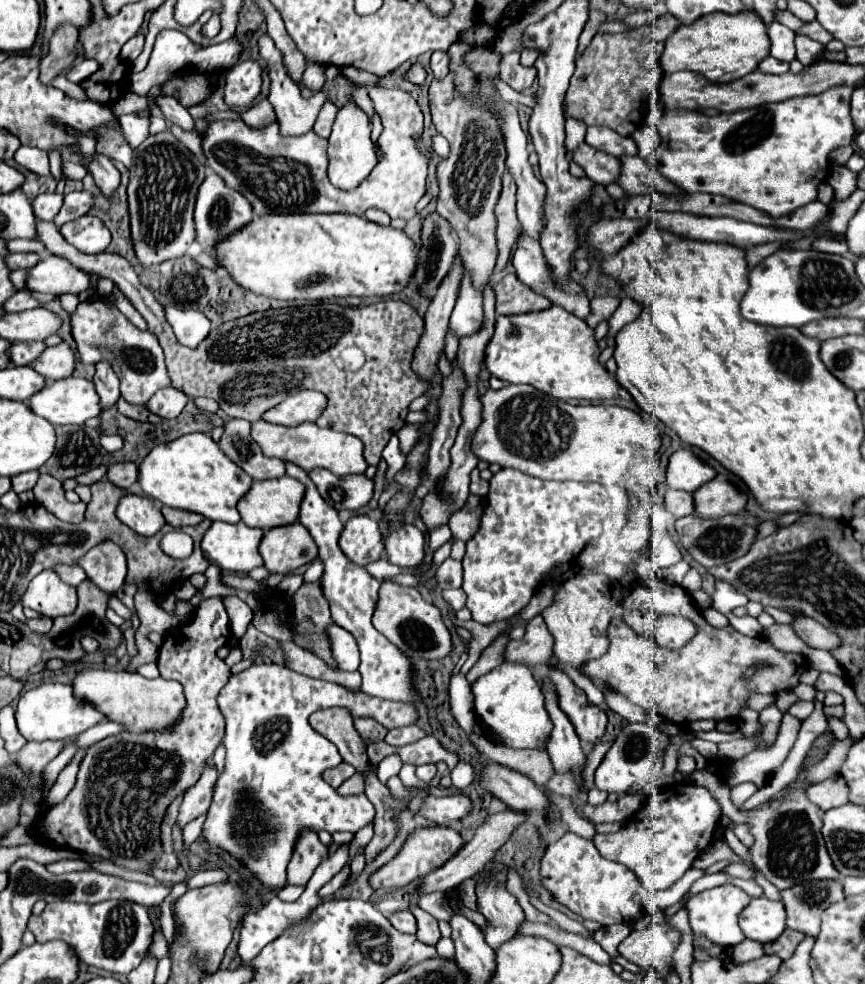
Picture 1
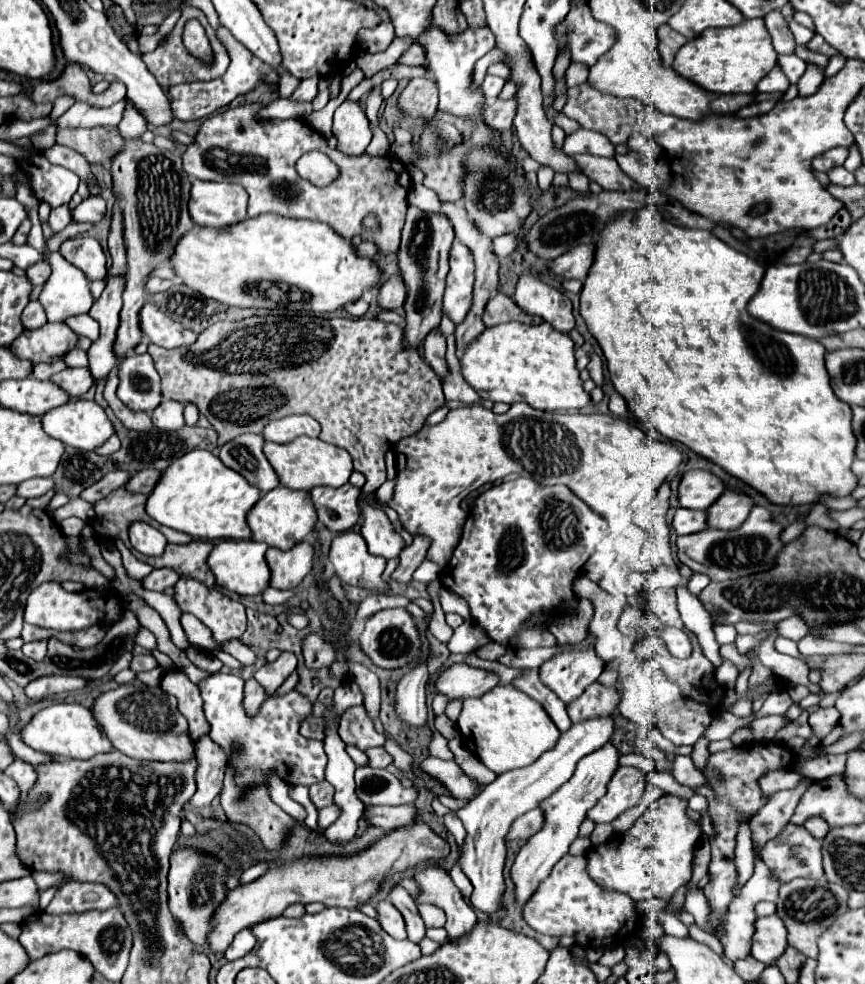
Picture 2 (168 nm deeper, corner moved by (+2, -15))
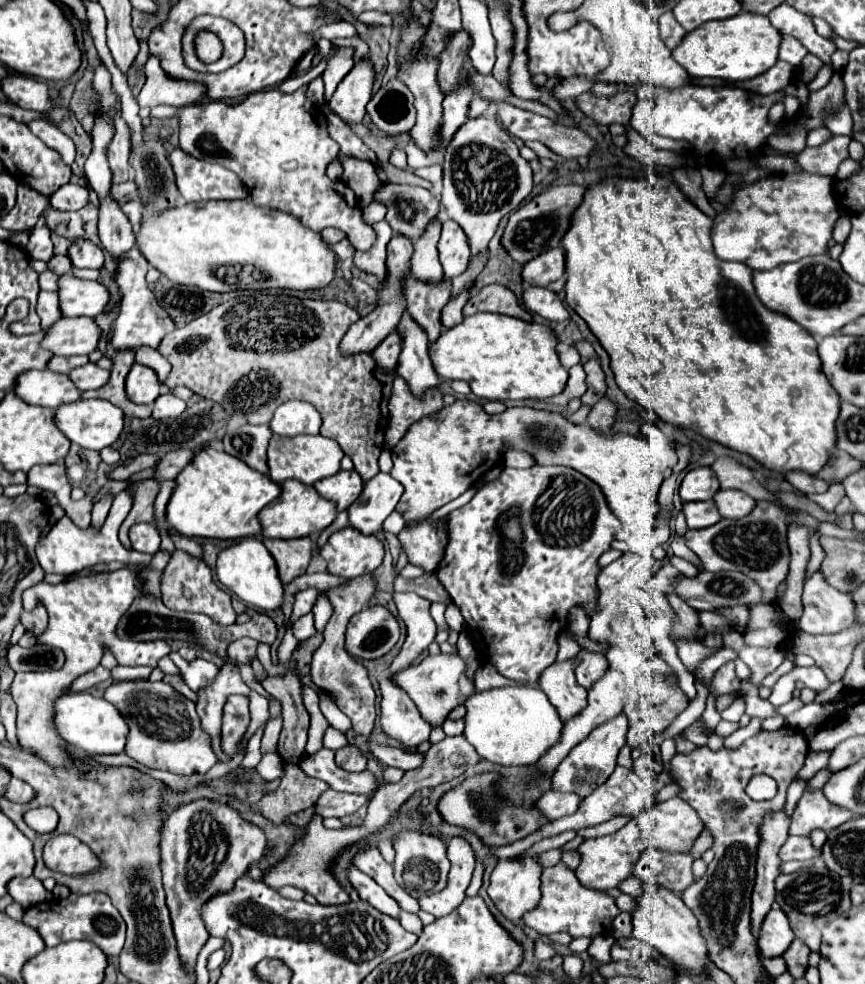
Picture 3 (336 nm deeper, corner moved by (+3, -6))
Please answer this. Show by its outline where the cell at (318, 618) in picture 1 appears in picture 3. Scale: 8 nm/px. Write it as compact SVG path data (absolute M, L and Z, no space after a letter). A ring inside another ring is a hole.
M293 666L285 676L269 676L263 682L263 688L281 702L283 708L283 730L279 738L279 752L287 762L301 762L307 730L309 730L309 714L301 700L301 682L295 674Z

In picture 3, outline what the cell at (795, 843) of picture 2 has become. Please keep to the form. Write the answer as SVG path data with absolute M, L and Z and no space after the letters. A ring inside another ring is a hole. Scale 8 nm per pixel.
M789 836L787 842L781 846L779 856L783 862L787 860L809 860L813 856L819 856L821 852L813 848L809 838L801 838L801 836Z

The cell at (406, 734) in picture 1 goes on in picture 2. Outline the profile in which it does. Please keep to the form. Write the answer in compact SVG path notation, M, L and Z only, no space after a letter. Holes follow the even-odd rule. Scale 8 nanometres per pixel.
M374 747L374 749L366 751L366 755L368 755L368 759L370 759L370 767L380 767L380 769L386 769L388 765L392 765L392 763L394 763L392 755L388 755L384 747Z

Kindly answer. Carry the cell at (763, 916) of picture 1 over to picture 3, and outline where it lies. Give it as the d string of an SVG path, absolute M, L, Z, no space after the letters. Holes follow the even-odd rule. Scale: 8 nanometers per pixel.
M771 910L765 916L765 922L761 926L759 934L759 952L763 958L775 958L781 956L789 944L793 942L795 934L789 926L789 920L783 910Z

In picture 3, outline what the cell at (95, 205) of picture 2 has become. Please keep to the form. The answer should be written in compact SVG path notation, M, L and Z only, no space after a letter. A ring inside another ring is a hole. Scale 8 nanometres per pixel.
M133 180L113 184L113 198L117 198L117 202L121 202L121 204L125 204L129 200L137 200L139 198L139 188Z

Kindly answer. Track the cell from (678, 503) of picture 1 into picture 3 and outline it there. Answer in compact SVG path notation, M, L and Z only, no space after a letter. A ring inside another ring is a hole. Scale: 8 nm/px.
M713 500L709 502L689 502L683 504L683 514L687 518L687 526L691 530L701 530L717 524L721 520L721 514L717 512L717 506Z

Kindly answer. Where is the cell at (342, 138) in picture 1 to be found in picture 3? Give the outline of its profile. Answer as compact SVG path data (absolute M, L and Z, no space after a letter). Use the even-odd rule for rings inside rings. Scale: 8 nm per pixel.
M369 58L355 60L355 66L337 84L335 94L329 100L331 110L345 122L361 122L365 116L365 106L371 100L373 78L373 62Z

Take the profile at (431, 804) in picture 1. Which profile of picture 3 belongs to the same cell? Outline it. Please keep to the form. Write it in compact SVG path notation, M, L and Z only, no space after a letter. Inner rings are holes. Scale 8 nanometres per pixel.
M325 790L319 800L315 802L315 814L321 818L341 818L347 814L353 814L357 808L361 808L369 798L361 794L345 794L335 790Z

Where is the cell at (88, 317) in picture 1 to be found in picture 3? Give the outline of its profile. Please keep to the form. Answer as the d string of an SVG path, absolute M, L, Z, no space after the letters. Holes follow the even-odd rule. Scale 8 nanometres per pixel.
M133 364L127 376L127 398L135 404L153 404L159 396L159 380L157 374L141 364Z

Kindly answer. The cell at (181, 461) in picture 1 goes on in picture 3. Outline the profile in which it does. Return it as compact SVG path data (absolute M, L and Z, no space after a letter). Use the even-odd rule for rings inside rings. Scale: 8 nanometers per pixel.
M203 448L193 462L177 476L177 488L167 506L169 524L189 538L239 540L263 536L257 514L281 496L281 484L275 484L267 474L249 468L235 456L215 448Z

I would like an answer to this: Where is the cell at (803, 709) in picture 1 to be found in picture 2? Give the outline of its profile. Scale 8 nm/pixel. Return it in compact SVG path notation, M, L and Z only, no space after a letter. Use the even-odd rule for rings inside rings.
M768 715L768 717L760 717L760 719L752 719L750 727L754 729L754 737L758 741L772 741L774 735L786 727L790 723L790 719L786 719L784 715Z

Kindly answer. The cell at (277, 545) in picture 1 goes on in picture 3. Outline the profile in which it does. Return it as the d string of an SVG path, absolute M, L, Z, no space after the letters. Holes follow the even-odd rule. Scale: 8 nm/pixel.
M295 538L295 540L263 540L267 550L277 562L281 582L289 584L297 576L305 574L309 562L311 562L311 552L313 552L313 542L311 538Z

